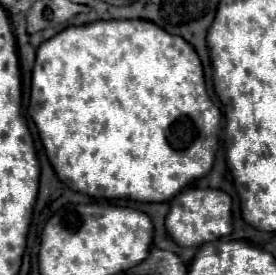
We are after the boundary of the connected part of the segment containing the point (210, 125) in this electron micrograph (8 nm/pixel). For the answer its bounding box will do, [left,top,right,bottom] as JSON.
[28,19,220,203]

